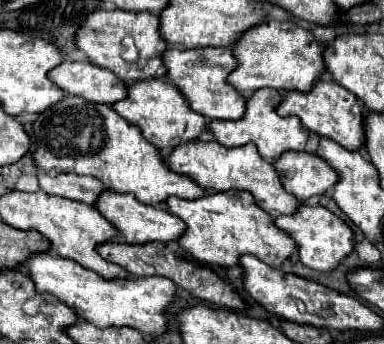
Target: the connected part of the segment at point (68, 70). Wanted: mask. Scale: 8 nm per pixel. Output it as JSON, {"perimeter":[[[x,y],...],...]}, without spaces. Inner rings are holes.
{"perimeter":[[[65,60],[49,72],[49,78],[59,84],[63,92],[101,104],[113,104],[125,96],[125,84],[121,78],[89,62]]]}

